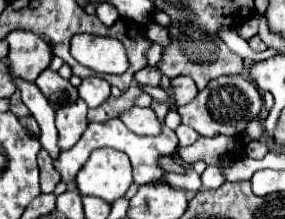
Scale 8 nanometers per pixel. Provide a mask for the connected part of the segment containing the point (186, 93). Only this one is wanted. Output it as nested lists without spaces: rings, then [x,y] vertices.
[[[178,76],[178,78],[172,80],[172,88],[174,88],[174,94],[176,94],[176,102],[180,106],[178,112],[182,116],[182,124],[188,124],[200,136],[220,136],[220,134],[224,134],[224,136],[236,138],[236,136],[240,136],[240,132],[244,132],[246,124],[250,120],[254,120],[262,110],[262,98],[260,98],[256,86],[242,76],[220,76],[216,80],[210,80],[210,84],[200,92],[198,92],[192,78]]]

